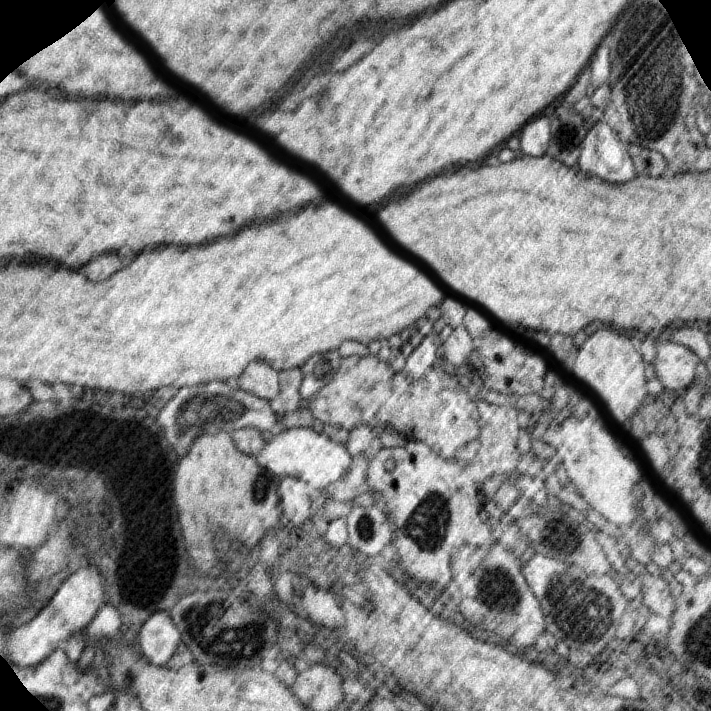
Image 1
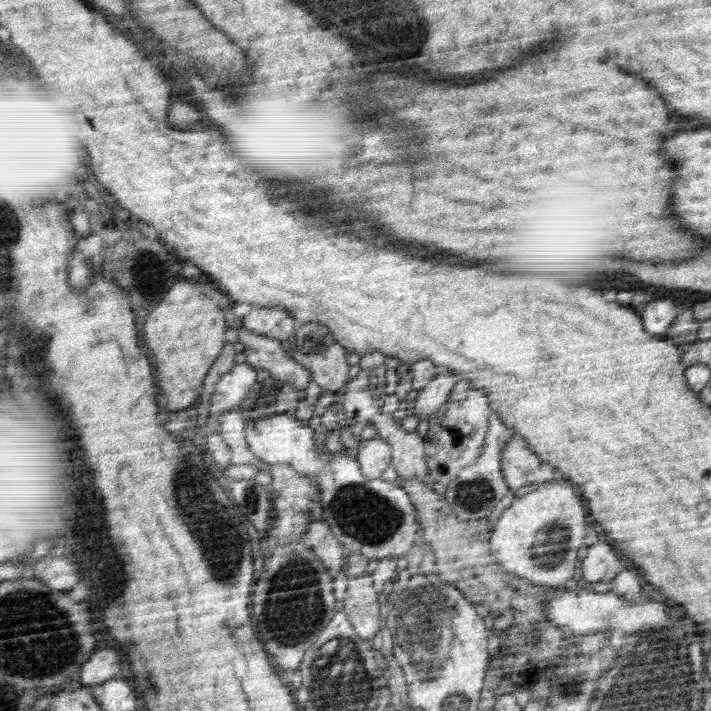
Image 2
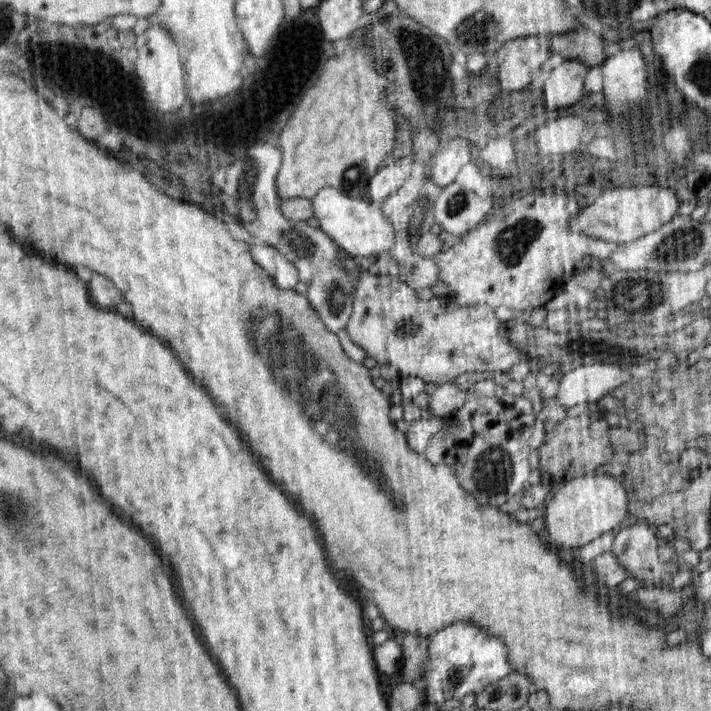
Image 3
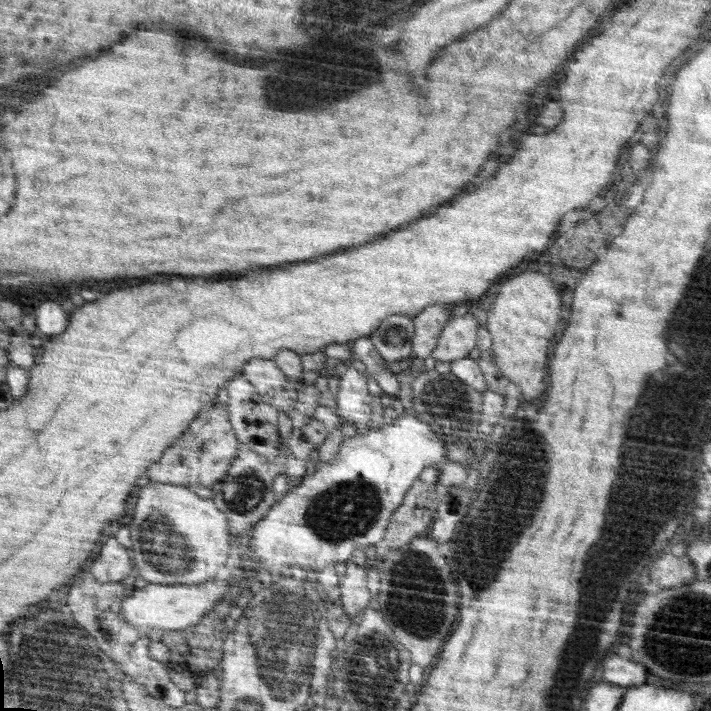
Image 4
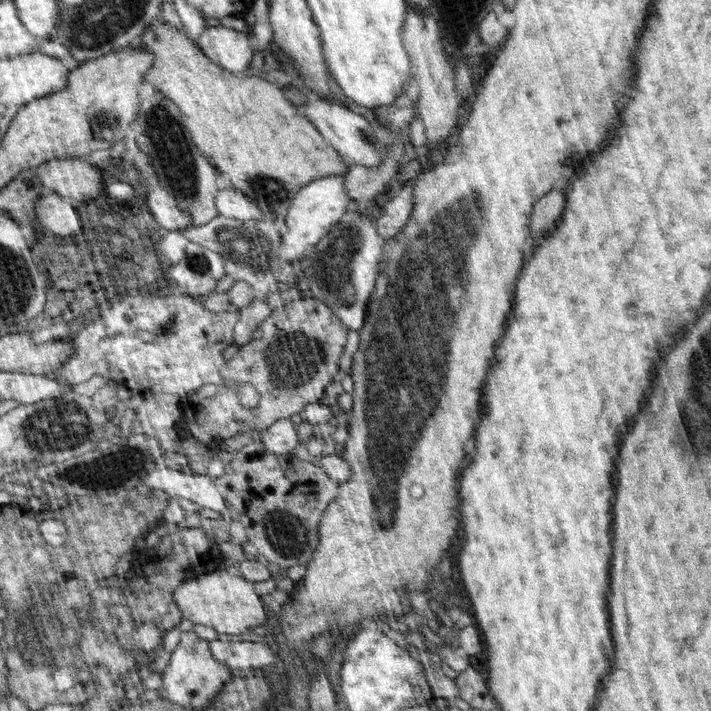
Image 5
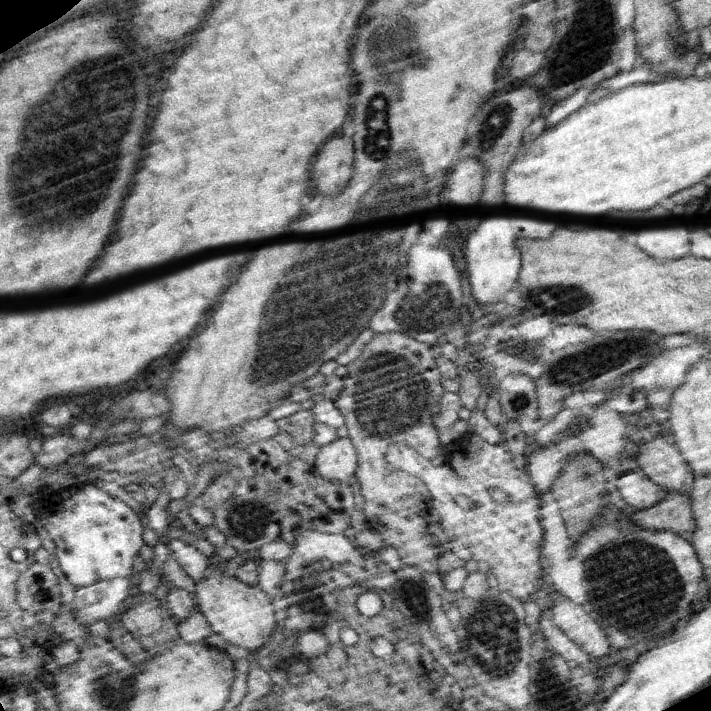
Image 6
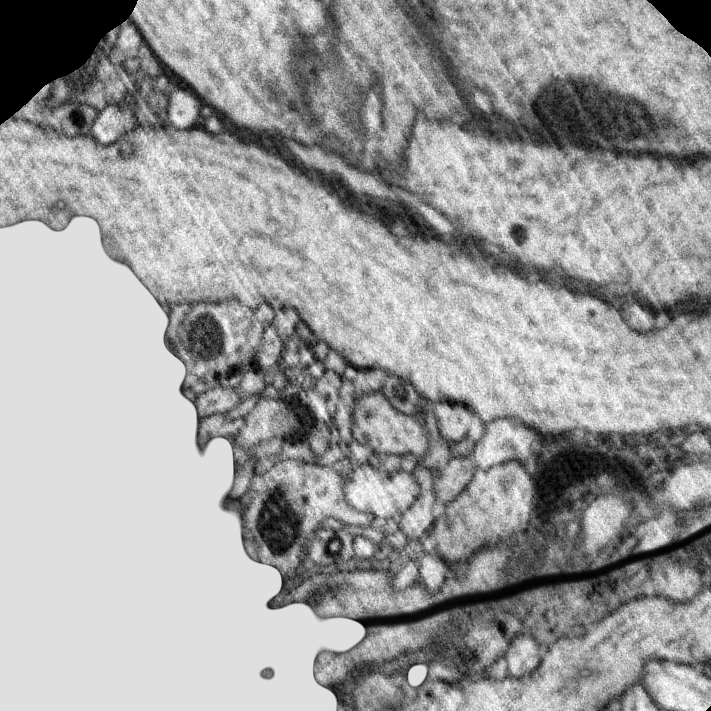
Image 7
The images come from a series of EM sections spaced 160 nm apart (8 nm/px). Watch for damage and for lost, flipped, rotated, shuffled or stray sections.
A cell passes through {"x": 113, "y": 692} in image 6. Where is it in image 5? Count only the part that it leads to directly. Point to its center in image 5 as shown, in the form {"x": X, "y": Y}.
{"x": 193, "y": 679}

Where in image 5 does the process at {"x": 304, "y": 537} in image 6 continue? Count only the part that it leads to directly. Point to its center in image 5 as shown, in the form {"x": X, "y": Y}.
{"x": 200, "y": 490}

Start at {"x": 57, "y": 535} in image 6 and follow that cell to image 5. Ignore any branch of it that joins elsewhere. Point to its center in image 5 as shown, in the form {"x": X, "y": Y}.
{"x": 378, "y": 676}

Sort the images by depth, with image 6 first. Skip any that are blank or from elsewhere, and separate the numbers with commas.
6, 5, 3, 1, 7, 2, 4

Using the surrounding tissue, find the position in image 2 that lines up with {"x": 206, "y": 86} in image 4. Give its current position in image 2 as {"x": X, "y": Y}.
{"x": 504, "y": 86}

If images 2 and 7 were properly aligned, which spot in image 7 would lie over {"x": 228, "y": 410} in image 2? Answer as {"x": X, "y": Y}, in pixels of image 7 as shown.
{"x": 408, "y": 505}

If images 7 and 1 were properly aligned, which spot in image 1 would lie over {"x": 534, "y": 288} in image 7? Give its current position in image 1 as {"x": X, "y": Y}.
{"x": 199, "y": 250}

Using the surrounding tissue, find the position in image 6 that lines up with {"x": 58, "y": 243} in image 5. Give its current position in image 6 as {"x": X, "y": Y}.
{"x": 629, "y": 503}

